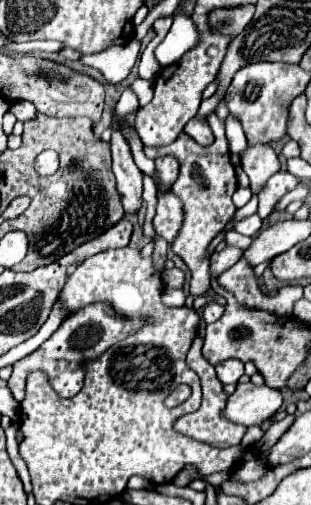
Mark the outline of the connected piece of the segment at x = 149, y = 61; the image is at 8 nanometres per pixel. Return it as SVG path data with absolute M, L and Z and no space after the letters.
M155 36L149 42L149 46L143 50L143 54L141 54L141 60L139 60L139 76L145 78L145 80L155 80L157 72L163 69L162 66L159 66L159 62L155 60L155 56L153 56L153 50L157 48L159 42L161 42L161 36Z

